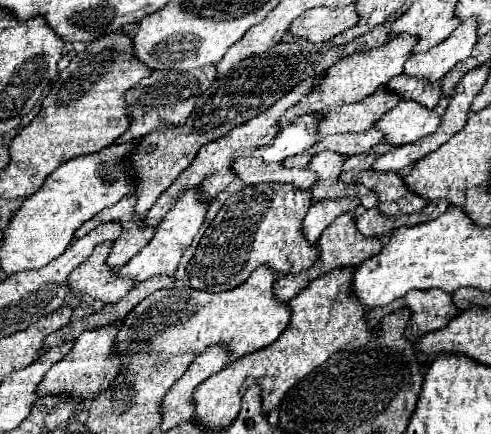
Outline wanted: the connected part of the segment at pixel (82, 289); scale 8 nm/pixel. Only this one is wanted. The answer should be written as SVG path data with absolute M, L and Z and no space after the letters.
M112 242L98 244L92 256L68 276L70 294L90 294L94 300L100 300L102 304L112 304L130 292L130 288L134 286L132 280L122 280L114 276L114 270L110 270L104 264L104 260L110 254L110 248Z

